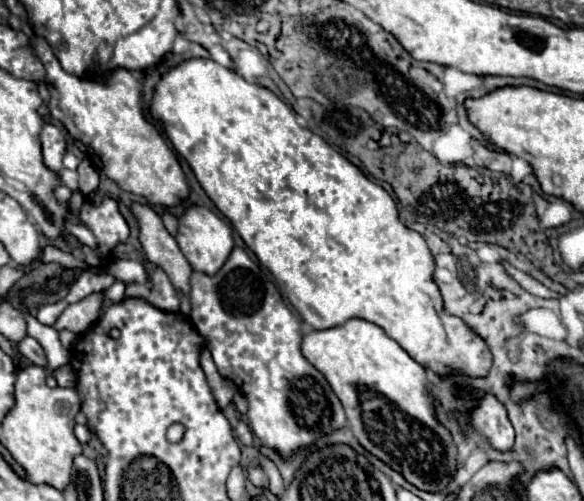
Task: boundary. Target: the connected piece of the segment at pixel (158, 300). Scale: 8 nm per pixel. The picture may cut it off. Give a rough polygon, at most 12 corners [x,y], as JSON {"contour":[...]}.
{"contour":[[161,268],[151,274],[149,304],[179,310],[179,294]]}

